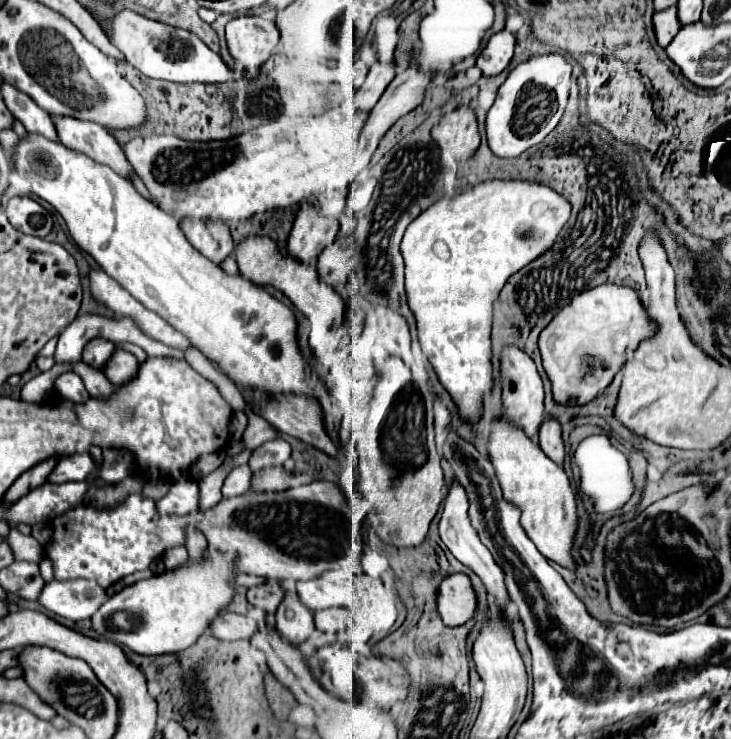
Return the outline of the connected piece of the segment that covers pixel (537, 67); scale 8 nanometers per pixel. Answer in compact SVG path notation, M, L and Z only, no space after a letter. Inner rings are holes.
M556 52L534 56L520 62L500 86L496 102L486 116L486 134L490 150L500 158L516 158L524 150L540 144L560 122L566 102L572 64Z

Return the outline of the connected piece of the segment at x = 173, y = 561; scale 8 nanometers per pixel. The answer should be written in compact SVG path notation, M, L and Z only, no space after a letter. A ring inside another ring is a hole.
M174 546L174 550L168 550L168 556L162 556L168 570L178 568L180 564L184 564L186 558L188 558L188 552L186 552L184 546Z

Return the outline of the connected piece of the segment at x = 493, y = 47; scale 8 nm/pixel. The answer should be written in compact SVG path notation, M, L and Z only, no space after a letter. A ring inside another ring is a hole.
M502 30L502 32L494 34L490 38L488 46L478 56L476 66L482 70L484 76L500 74L510 64L512 54L514 54L514 46L516 46L516 34L514 32Z

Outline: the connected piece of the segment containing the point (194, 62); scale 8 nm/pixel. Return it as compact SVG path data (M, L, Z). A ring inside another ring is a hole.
M120 8L110 18L100 18L96 12L92 12L92 16L96 22L100 22L102 30L108 34L108 40L126 56L126 60L148 78L168 80L168 82L216 84L216 82L226 82L232 76L240 76L236 70L228 68L222 62L222 58L216 52L212 52L190 30L182 30L158 20L150 20L142 14L136 14L130 8Z

